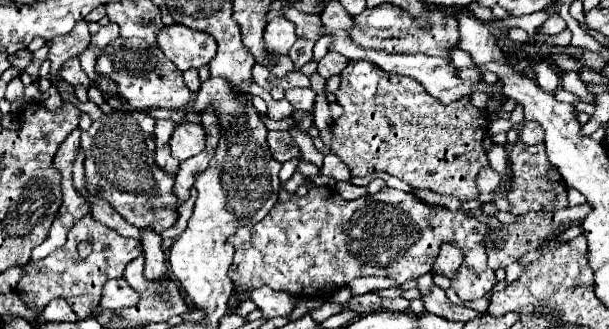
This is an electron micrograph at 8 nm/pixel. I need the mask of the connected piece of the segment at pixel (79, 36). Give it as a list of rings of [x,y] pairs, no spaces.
[[[81,20],[75,24],[75,28],[61,36],[61,38],[53,38],[53,46],[49,50],[49,60],[51,60],[51,76],[55,78],[61,78],[59,70],[63,66],[65,60],[73,58],[73,56],[79,56],[91,42],[91,34],[87,30],[87,22]]]

